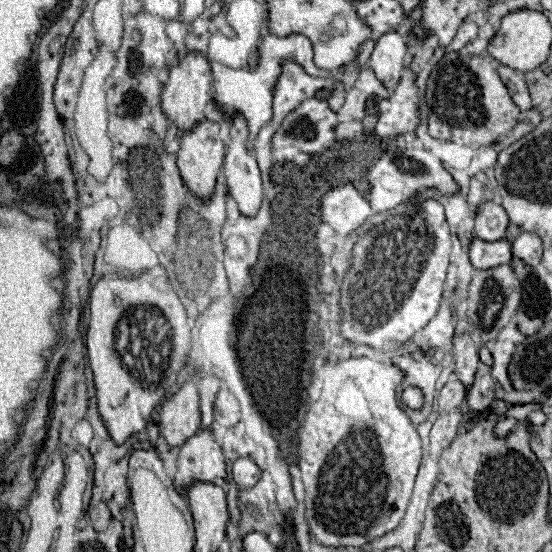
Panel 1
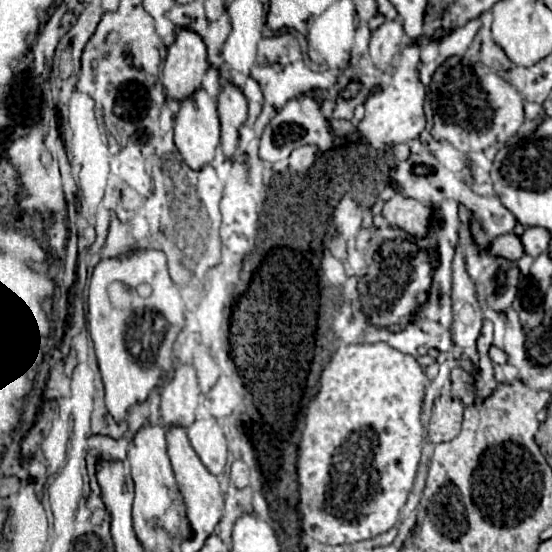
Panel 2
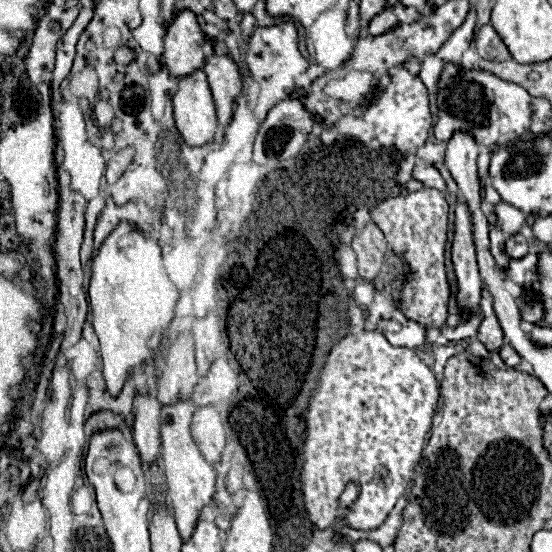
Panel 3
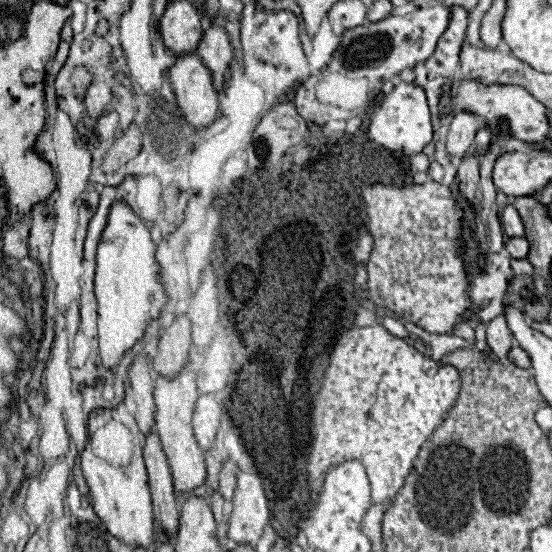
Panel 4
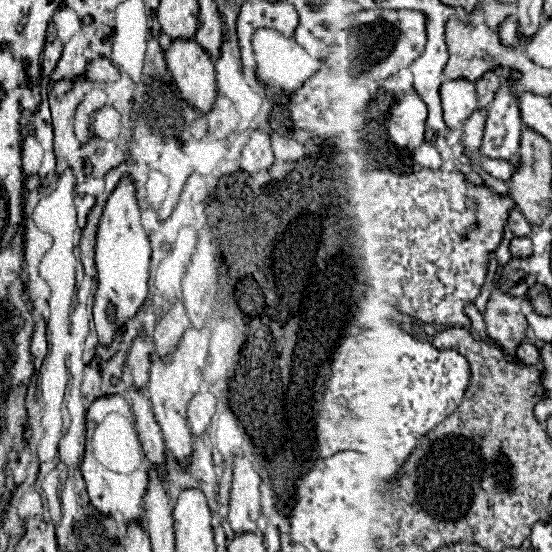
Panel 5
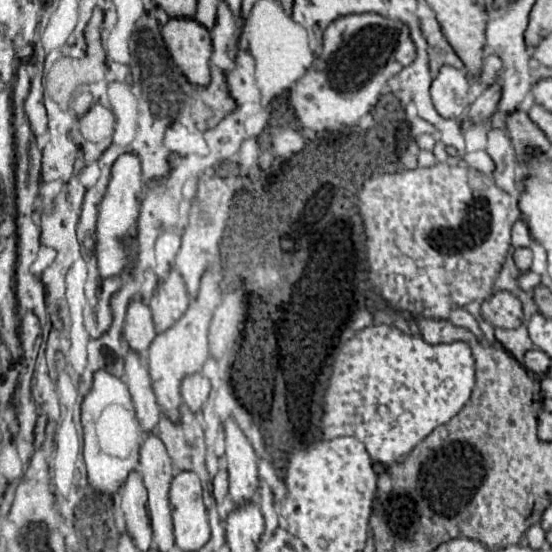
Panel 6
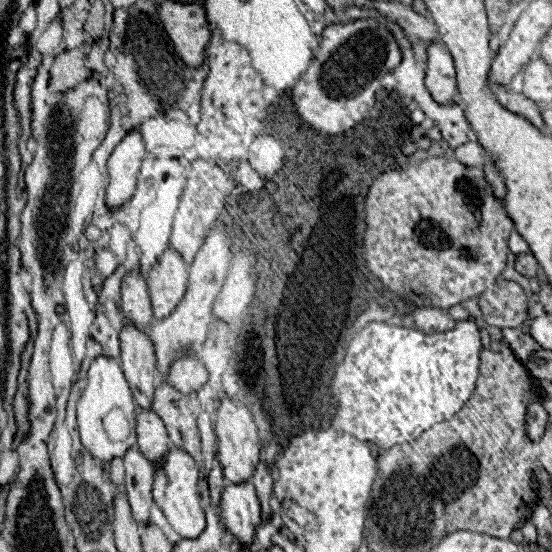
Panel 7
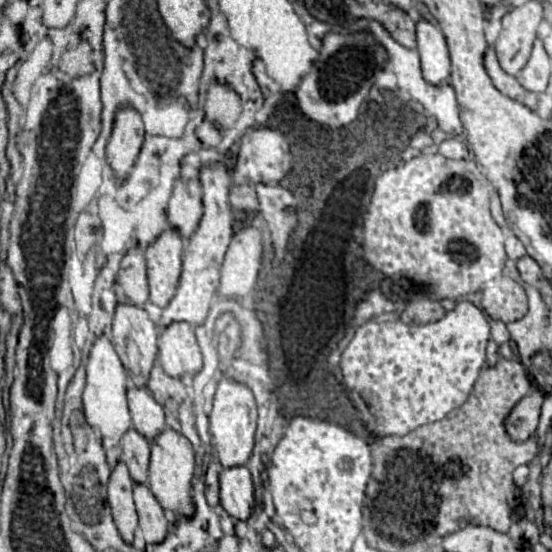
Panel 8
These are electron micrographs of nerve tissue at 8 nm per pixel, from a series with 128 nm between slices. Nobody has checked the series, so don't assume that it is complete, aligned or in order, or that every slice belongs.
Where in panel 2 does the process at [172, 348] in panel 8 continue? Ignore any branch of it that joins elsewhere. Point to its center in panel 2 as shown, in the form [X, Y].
[209, 443]

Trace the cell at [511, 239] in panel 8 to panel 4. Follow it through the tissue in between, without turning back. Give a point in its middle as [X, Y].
[513, 225]

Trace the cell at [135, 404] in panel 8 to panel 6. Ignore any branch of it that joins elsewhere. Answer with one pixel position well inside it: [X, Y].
[155, 467]

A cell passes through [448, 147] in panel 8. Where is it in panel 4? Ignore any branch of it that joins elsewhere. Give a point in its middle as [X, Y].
[518, 175]

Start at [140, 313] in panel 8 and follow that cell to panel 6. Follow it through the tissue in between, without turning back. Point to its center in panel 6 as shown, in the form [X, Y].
[137, 378]

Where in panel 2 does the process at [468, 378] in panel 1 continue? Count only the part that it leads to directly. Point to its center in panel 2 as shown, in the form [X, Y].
[468, 313]

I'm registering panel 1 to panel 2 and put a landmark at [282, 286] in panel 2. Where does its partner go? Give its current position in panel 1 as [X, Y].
[282, 286]

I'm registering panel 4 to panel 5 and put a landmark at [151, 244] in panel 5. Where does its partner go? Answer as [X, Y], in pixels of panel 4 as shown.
[151, 239]

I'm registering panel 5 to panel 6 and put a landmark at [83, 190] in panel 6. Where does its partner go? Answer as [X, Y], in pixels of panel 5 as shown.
[83, 195]

